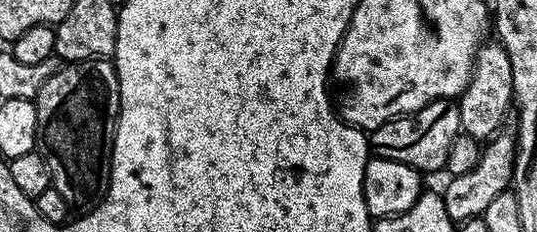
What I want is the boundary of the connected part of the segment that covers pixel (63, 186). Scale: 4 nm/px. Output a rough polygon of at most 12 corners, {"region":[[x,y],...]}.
{"region":[[64,64],[33,100],[37,149],[72,210],[109,191],[119,80]]}

